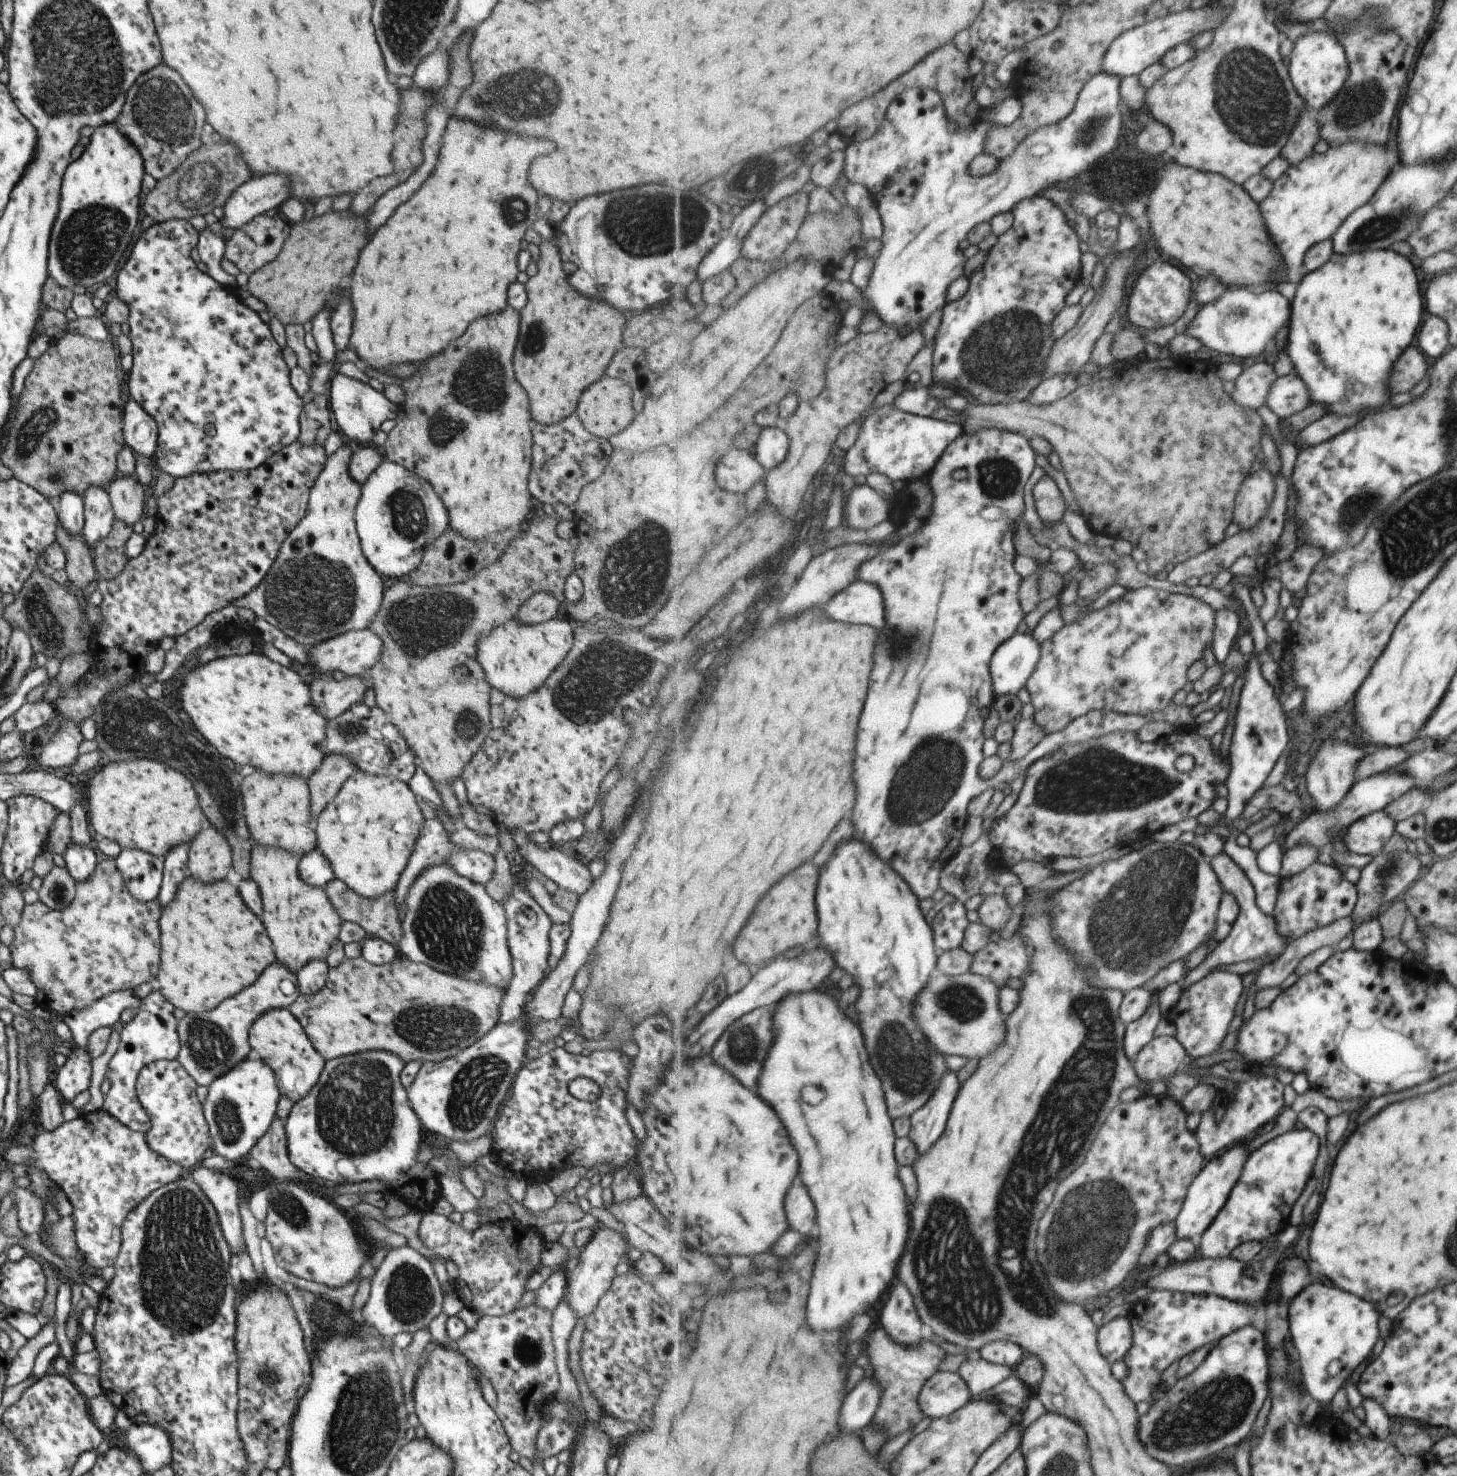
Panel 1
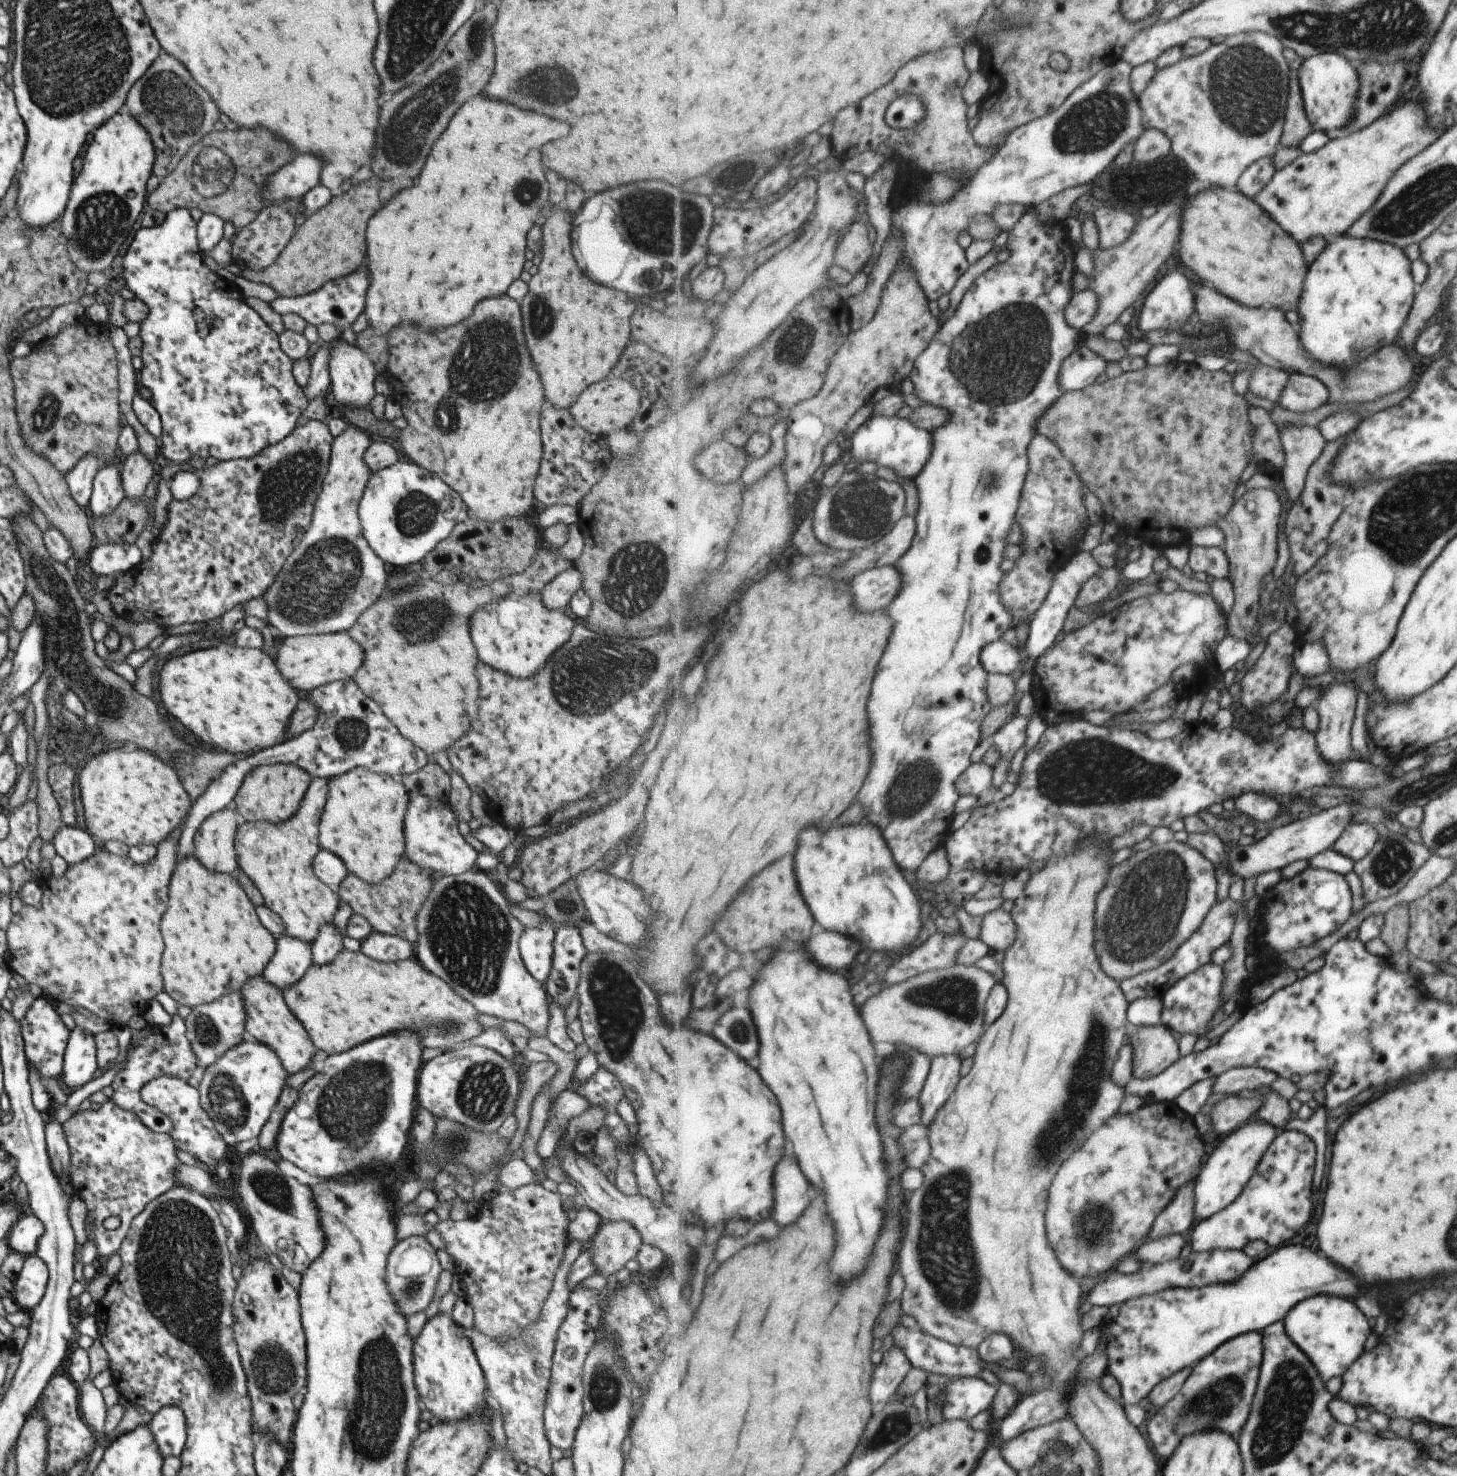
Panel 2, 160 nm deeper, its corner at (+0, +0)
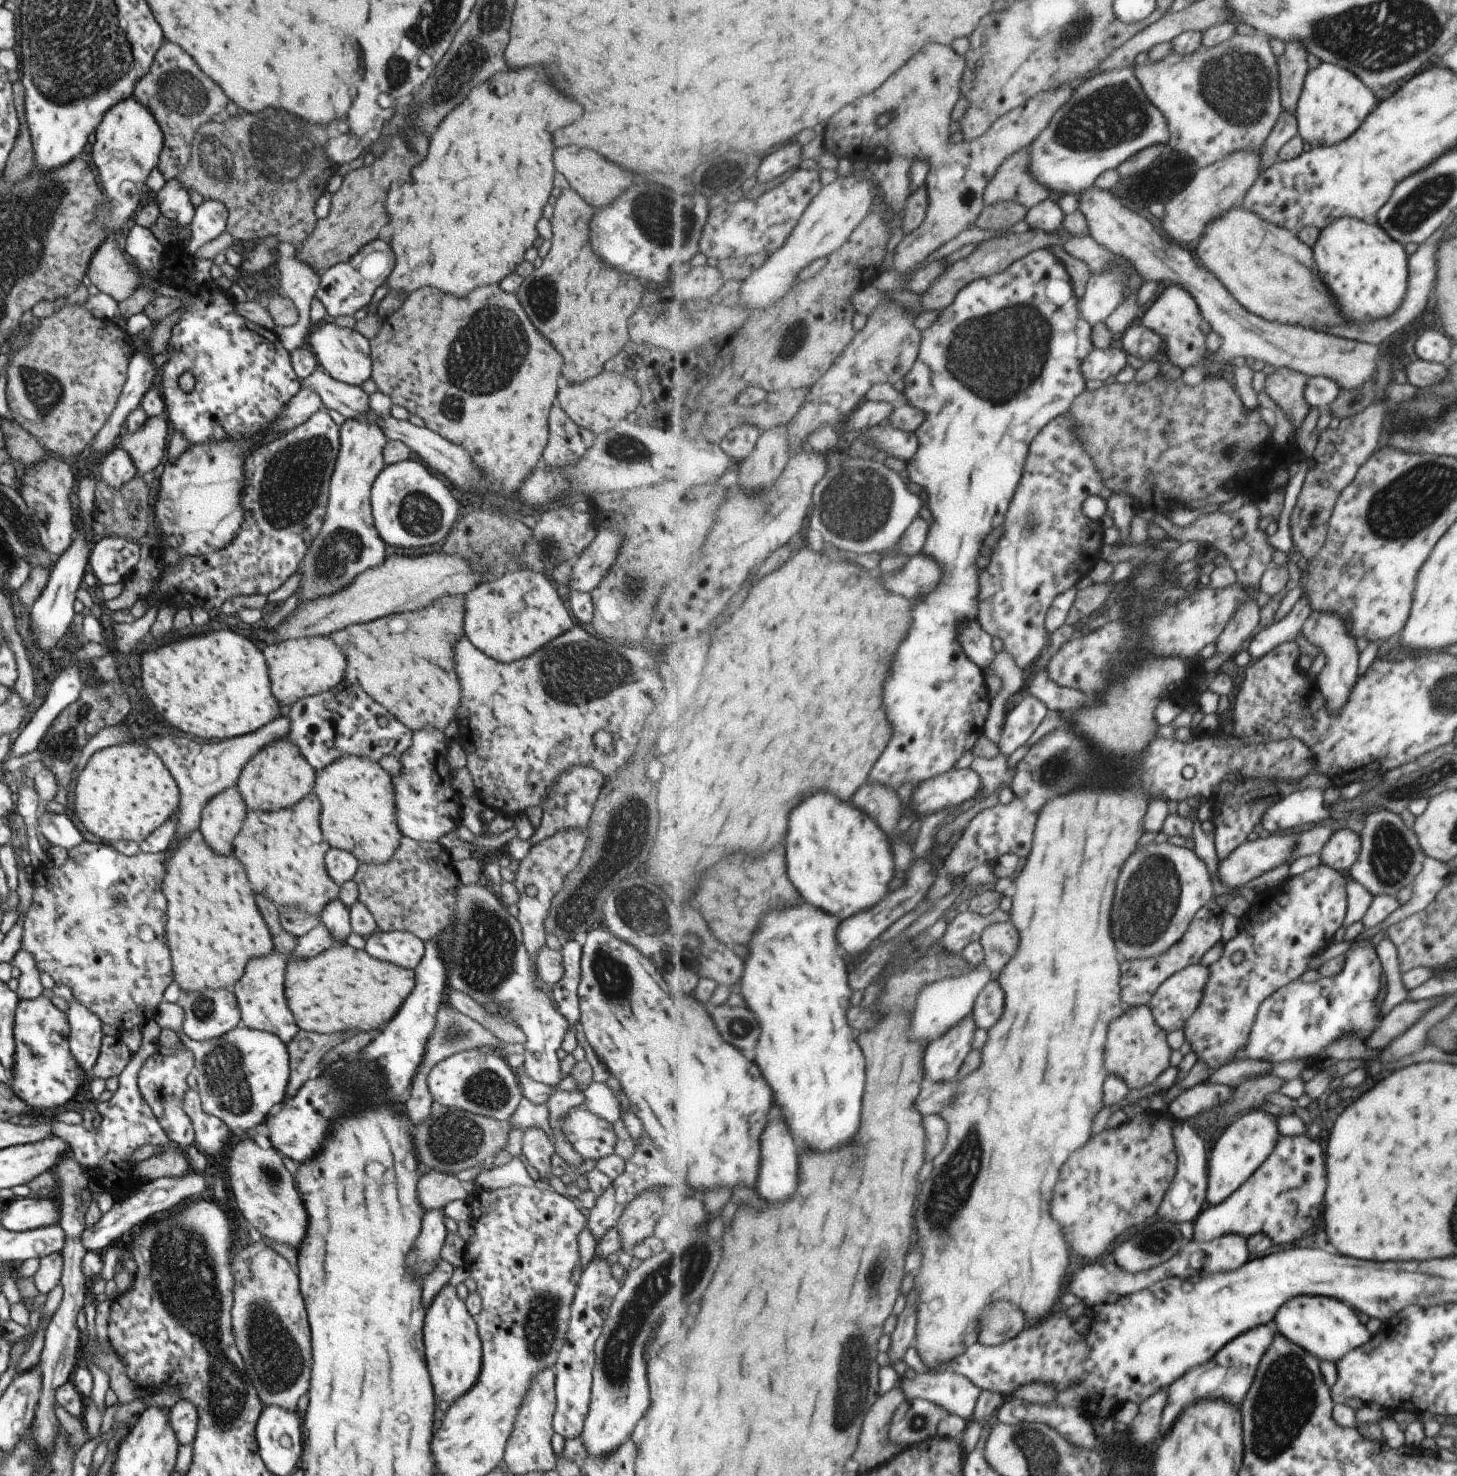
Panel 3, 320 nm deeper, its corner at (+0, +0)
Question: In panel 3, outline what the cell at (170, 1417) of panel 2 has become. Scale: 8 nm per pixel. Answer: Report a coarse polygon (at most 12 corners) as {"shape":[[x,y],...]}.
{"shape":[[189,1399],[169,1408],[181,1445],[193,1442],[198,1416]]}

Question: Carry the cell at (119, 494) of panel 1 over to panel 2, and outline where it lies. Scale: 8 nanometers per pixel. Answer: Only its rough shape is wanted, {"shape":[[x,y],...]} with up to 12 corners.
{"shape":[[139,451],[126,454],[120,479],[124,496],[144,499],[152,462]]}

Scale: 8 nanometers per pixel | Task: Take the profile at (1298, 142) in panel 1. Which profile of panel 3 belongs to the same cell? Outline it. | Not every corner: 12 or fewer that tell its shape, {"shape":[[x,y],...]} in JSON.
{"shape":[[1287,41],[1277,57],[1284,111],[1296,114],[1308,50]]}

